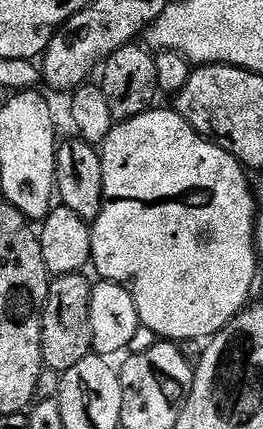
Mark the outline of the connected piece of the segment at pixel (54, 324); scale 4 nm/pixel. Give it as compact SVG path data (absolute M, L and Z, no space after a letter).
M84 272L68 273L53 277L49 283L45 306L39 314L41 319L41 360L44 368L63 375L79 359L93 353L91 339L91 291L93 285Z

